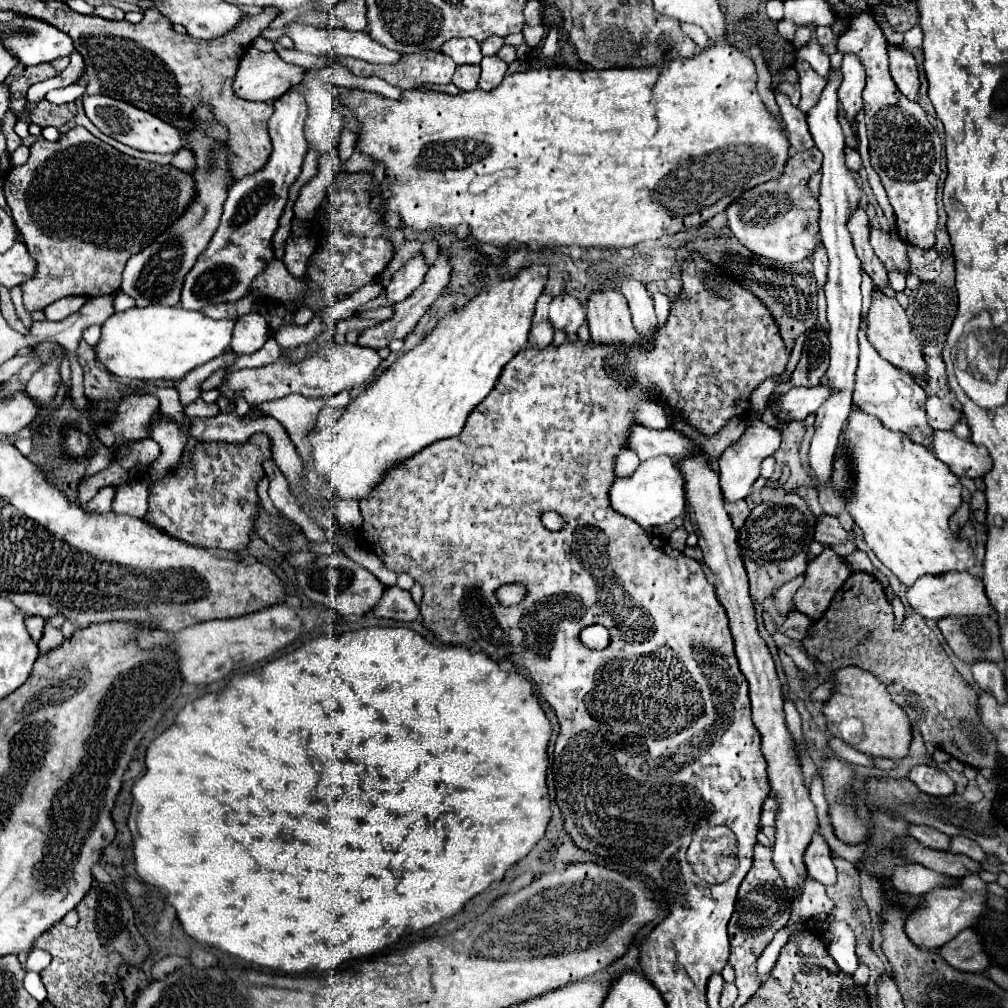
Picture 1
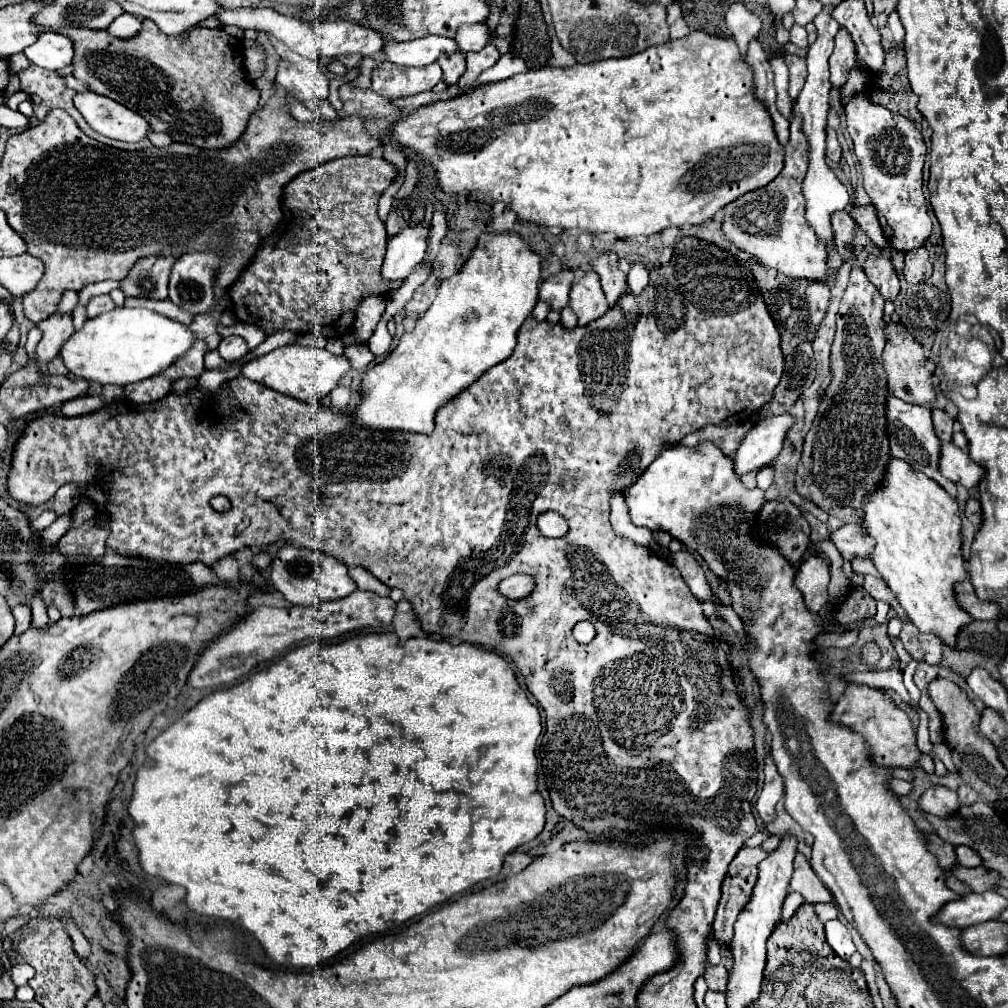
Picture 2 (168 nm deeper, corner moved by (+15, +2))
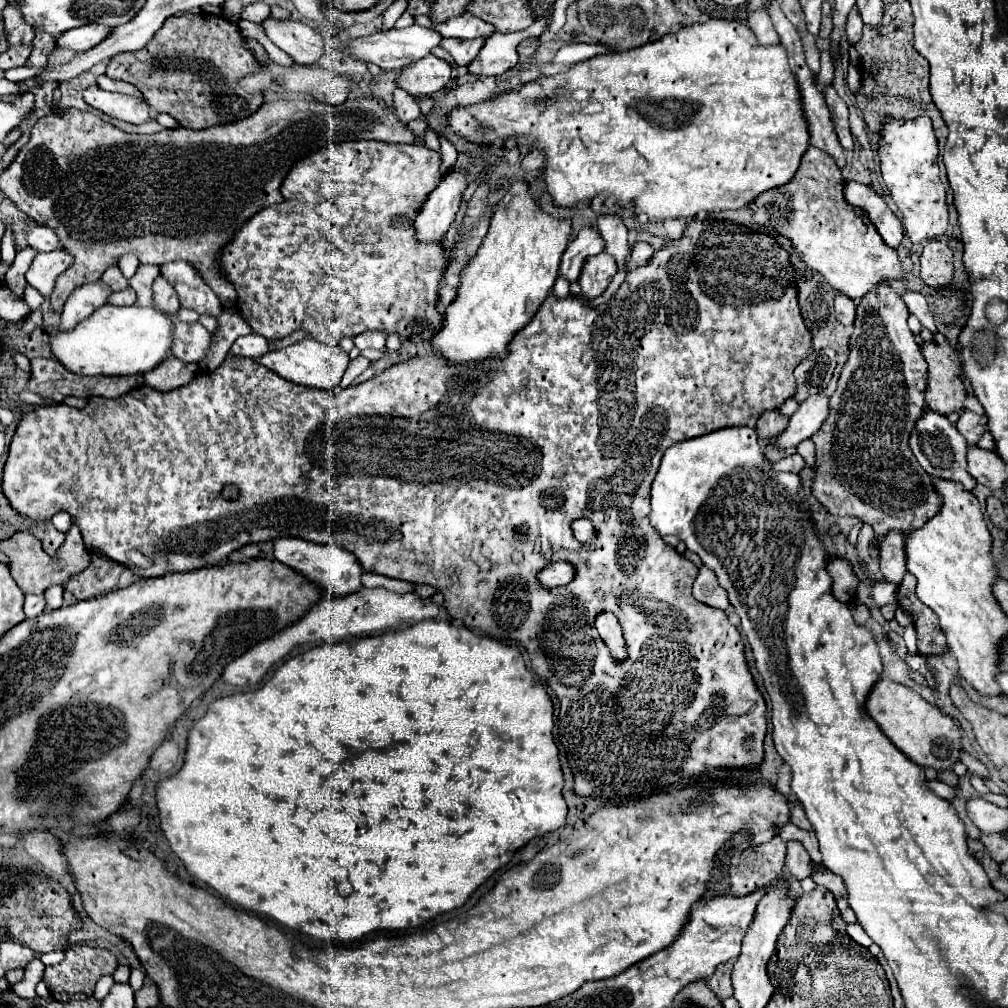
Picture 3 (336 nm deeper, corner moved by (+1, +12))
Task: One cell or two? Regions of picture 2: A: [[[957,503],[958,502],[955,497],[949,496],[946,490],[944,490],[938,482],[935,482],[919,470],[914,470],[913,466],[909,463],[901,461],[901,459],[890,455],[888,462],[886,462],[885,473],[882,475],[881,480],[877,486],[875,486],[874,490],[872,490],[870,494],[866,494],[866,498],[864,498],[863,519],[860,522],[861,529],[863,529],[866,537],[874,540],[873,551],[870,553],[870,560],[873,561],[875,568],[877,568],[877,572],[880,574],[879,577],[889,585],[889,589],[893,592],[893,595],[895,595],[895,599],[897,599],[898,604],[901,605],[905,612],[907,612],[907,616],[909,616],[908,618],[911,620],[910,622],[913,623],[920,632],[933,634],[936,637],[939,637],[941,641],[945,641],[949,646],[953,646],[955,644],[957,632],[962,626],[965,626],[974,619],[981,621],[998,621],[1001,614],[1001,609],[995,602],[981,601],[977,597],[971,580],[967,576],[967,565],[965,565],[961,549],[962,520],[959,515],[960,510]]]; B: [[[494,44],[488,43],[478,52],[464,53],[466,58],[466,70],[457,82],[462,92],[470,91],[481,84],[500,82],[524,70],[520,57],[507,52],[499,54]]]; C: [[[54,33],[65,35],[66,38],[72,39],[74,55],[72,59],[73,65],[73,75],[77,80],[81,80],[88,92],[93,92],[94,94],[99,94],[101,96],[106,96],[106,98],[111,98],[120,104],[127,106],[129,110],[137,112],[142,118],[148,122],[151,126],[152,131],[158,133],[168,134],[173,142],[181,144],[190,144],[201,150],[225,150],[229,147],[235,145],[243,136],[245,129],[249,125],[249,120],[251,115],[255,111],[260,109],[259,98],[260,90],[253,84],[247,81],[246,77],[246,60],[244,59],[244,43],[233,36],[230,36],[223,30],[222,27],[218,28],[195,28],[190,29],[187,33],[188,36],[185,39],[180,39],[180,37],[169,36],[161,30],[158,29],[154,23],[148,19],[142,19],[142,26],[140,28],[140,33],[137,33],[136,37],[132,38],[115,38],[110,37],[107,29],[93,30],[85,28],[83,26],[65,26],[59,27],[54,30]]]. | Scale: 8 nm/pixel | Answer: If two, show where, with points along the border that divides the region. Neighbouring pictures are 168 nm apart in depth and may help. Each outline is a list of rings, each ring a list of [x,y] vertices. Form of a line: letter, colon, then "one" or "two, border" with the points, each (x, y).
A: two, border (968, 577), (959, 581), (953, 587), (954, 595), (958, 605), (974, 618)
B: two, border (502, 55), (479, 76), (472, 87)
C: one

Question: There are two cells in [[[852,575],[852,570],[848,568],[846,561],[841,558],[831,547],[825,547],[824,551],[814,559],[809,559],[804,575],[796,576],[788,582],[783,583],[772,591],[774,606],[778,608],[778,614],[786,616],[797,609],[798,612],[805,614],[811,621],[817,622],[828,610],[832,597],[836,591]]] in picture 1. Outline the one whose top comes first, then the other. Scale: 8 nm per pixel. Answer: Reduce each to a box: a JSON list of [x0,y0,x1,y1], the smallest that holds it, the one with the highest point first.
[[794,547,852,622],[771,575,803,616]]

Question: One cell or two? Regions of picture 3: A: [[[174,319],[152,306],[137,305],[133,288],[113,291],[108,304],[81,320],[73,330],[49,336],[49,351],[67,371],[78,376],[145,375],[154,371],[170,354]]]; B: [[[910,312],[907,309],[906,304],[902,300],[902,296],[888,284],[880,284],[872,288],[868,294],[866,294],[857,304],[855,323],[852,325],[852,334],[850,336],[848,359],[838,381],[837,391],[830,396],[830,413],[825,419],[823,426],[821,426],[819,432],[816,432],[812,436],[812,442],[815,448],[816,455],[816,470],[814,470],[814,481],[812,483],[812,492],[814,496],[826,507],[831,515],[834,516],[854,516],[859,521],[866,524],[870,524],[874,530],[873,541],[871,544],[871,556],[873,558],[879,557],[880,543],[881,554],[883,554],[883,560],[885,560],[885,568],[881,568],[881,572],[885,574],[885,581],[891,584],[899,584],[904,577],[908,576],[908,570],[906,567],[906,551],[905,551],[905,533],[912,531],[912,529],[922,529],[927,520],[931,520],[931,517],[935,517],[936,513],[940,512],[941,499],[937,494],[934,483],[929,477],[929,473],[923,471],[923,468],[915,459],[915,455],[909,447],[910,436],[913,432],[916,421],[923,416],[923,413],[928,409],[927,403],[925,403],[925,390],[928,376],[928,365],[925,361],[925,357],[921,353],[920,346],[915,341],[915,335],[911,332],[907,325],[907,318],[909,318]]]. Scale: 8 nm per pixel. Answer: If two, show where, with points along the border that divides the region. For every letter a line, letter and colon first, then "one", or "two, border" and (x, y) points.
A: two, border (108, 303), (122, 305), (136, 305)
B: two, border (904, 534), (900, 530), (891, 530), (880, 539), (880, 542)

